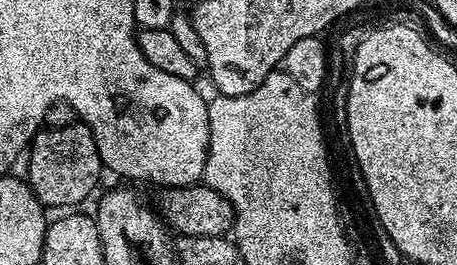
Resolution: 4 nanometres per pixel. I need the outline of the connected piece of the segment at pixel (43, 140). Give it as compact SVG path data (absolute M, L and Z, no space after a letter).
M80 121L62 128L45 127L38 131L27 148L27 159L28 155L29 175L27 174L27 182L41 206L46 209L52 209L52 207L65 207L61 209L76 208L73 207L76 203L83 202L96 189L97 182L101 179L101 171L103 172L99 149L95 145L95 137L87 124Z

